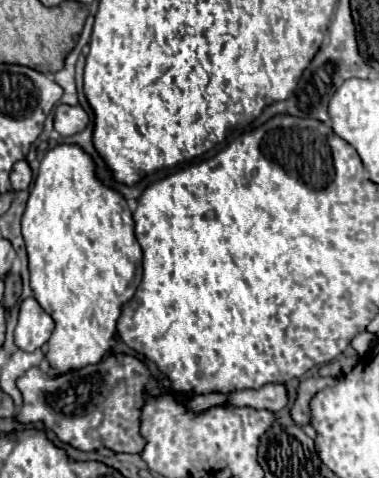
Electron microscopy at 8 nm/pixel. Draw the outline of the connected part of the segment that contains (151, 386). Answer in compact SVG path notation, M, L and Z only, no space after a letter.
M107 355L97 365L87 365L79 371L69 371L59 377L49 377L43 369L29 369L17 379L23 393L23 407L17 413L21 423L43 421L63 443L81 451L93 451L95 439L107 449L121 453L141 453L145 441L139 433L139 413L145 393L161 395L169 391L151 377L149 369L131 355Z

